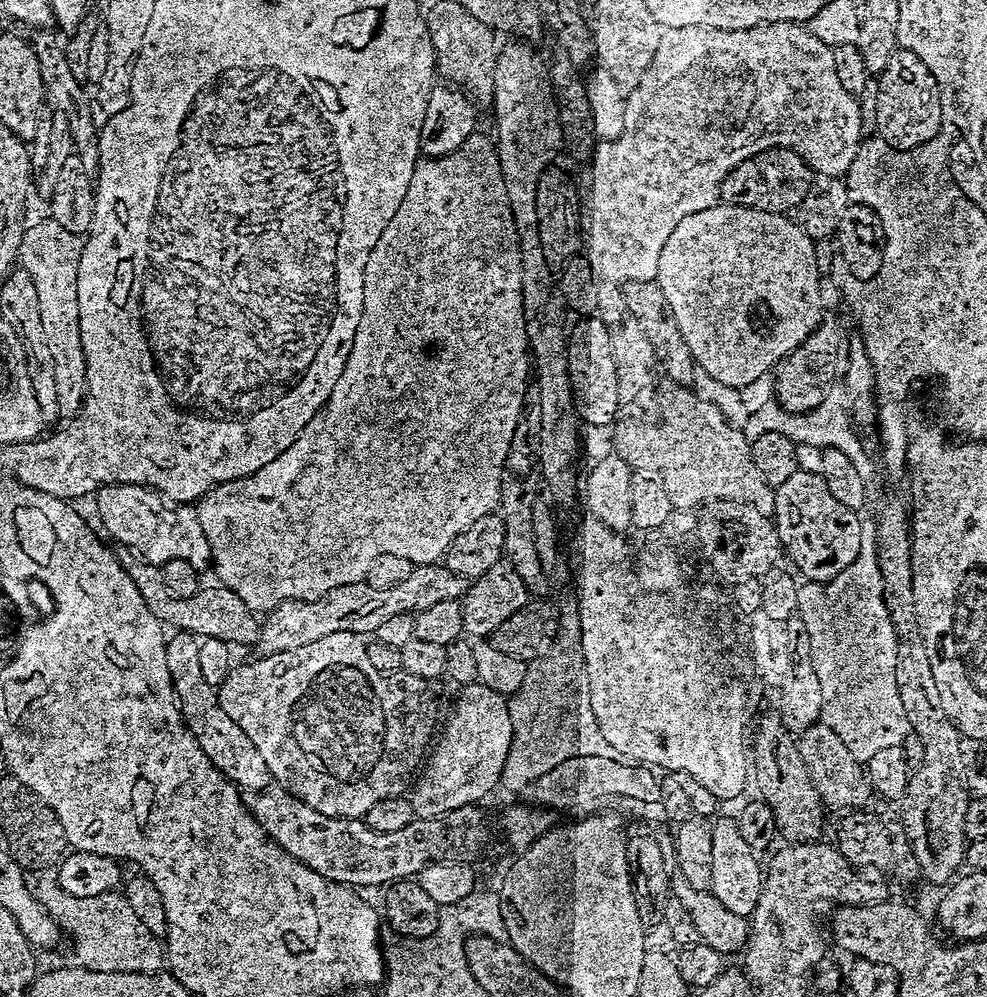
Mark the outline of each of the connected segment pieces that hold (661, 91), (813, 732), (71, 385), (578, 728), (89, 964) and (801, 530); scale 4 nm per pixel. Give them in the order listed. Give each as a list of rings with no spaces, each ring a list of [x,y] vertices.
[[[787,20],[786,22],[774,22],[773,24],[763,24],[762,26],[754,26],[746,30],[714,30],[713,28],[669,28],[663,33],[661,41],[658,43],[658,50],[654,53],[654,58],[651,59],[646,72],[642,74],[638,86],[634,87],[633,92],[625,98],[625,125],[622,126],[622,132],[618,138],[613,140],[601,140],[596,144],[597,148],[593,147],[590,152],[590,161],[592,165],[588,168],[588,173],[584,176],[584,189],[581,190],[580,196],[578,192],[578,219],[580,222],[580,234],[582,237],[582,256],[588,265],[589,273],[597,281],[606,284],[615,284],[623,286],[633,284],[634,282],[652,282],[655,281],[658,274],[658,254],[662,254],[662,246],[666,246],[666,238],[670,238],[670,234],[674,234],[674,226],[678,226],[678,222],[682,222],[682,218],[690,218],[692,214],[698,214],[707,208],[716,207],[720,200],[720,183],[726,178],[726,174],[730,174],[730,170],[734,170],[734,166],[738,166],[742,162],[746,162],[751,156],[756,156],[759,152],[765,152],[771,148],[789,148],[798,153],[802,159],[808,163],[809,168],[817,177],[820,176],[840,176],[843,177],[850,170],[850,162],[854,162],[854,158],[860,149],[860,141],[865,135],[864,120],[860,117],[860,104],[855,95],[842,86],[842,82],[838,82],[838,74],[834,70],[834,54],[833,47],[819,41],[818,38],[811,35],[809,29],[803,23]]]
[[[817,722],[814,726],[810,726],[810,730],[799,733],[798,747],[802,762],[810,774],[810,782],[829,809],[860,810],[867,805],[864,803],[868,799],[873,799],[874,793],[872,787],[868,785],[865,765],[855,760],[850,750],[846,750],[838,734],[834,734],[834,730],[830,730],[828,724]]]
[[[50,218],[37,224],[29,223],[20,243],[18,264],[34,280],[38,290],[38,306],[42,306],[42,330],[46,330],[46,346],[54,358],[54,382],[58,394],[59,415],[71,418],[80,410],[84,398],[84,351],[78,322],[78,262],[82,247],[81,237],[58,226]]]
[[[575,647],[564,648],[554,656],[541,655],[529,667],[524,684],[515,695],[520,698],[518,700],[515,696],[512,697],[516,701],[516,708],[508,704],[512,745],[506,754],[506,766],[500,775],[500,784],[506,791],[523,793],[525,786],[534,782],[534,778],[542,778],[546,770],[558,766],[558,762],[566,762],[566,758],[617,758],[614,746],[610,746],[606,738],[602,738],[582,691]]]
[[[44,878],[34,891],[40,904],[54,918],[61,933],[72,939],[75,963],[91,972],[137,972],[160,974],[166,968],[166,948],[161,937],[150,934],[146,926],[134,914],[130,902],[117,891],[98,898],[74,898],[66,894],[55,879]]]
[[[797,470],[774,489],[774,521],[776,537],[780,540],[783,555],[803,579],[808,582],[827,582],[833,580],[860,553],[862,542],[862,521],[851,508],[842,506],[826,490],[826,482],[820,475]]]

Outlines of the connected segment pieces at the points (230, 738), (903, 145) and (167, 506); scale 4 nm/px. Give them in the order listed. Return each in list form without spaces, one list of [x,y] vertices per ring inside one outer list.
[[[176,632],[167,637],[166,670],[170,670],[170,678],[176,691],[176,703],[180,706],[180,713],[190,734],[194,734],[198,746],[202,746],[202,754],[206,754],[206,758],[210,758],[210,762],[214,762],[214,766],[220,773],[237,788],[248,794],[259,794],[265,791],[270,784],[266,761],[262,759],[262,754],[258,754],[258,746],[254,746],[254,742],[250,742],[250,738],[246,738],[242,726],[238,726],[238,722],[234,722],[234,718],[230,718],[230,714],[226,714],[226,710],[222,710],[217,689],[205,681],[198,662],[200,643],[201,641],[189,632]]]
[[[897,47],[888,65],[878,74],[878,80],[875,135],[881,136],[897,152],[914,150],[941,135],[942,98],[938,94],[938,82],[934,82],[934,74],[926,70],[918,54]]]
[[[104,484],[94,493],[96,500],[96,516],[102,527],[108,531],[109,541],[117,540],[128,552],[133,552],[137,561],[145,564],[161,565],[166,562],[190,562],[198,570],[207,569],[212,562],[210,544],[206,542],[206,534],[202,534],[202,524],[196,517],[196,509],[192,506],[173,506],[159,491],[138,484]]]

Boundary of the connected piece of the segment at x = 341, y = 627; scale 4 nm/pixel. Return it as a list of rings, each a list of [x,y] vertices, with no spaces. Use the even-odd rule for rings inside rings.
[[[437,562],[413,567],[410,578],[398,582],[398,586],[390,586],[390,590],[374,590],[361,582],[338,586],[316,600],[287,600],[263,617],[260,637],[256,639],[254,648],[260,656],[270,656],[286,650],[298,650],[298,646],[310,646],[310,642],[330,638],[330,634],[372,634],[386,618],[413,615],[430,610],[430,606],[437,602],[459,600],[468,585],[469,581]]]

